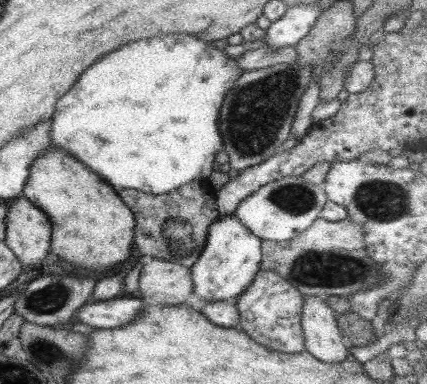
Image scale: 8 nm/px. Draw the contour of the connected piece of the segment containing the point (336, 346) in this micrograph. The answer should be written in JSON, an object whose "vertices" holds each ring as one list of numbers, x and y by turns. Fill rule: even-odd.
{"vertices":[[305,298,300,323,309,354,323,362,347,365,348,343,340,333,337,313,326,300]]}

